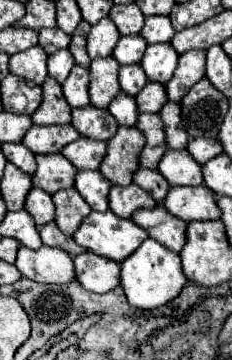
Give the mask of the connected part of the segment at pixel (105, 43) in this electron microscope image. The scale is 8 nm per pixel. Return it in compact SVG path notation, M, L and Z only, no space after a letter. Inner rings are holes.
M105 17L101 19L97 25L91 27L91 33L87 37L87 51L89 51L89 57L91 59L97 59L97 57L109 57L119 41L121 33L119 29L115 27L115 23Z

